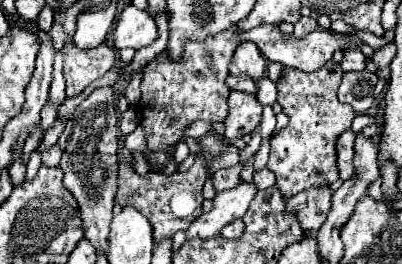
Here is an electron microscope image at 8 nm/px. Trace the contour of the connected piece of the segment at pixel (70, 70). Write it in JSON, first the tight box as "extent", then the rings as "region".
{"extent":[64,42,114,94],"region":[[[74,42],[64,44],[66,94],[80,94],[88,84],[104,76],[106,66],[114,66],[114,50],[105,42],[90,50],[78,50]]]}

